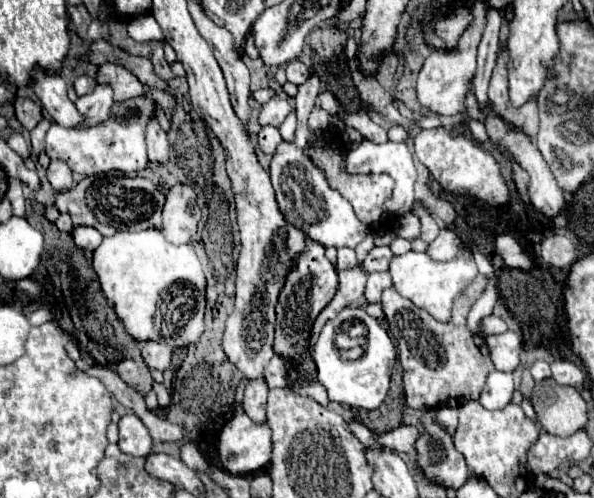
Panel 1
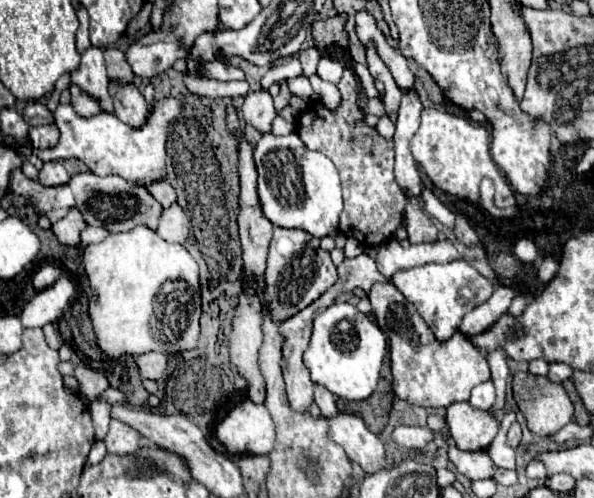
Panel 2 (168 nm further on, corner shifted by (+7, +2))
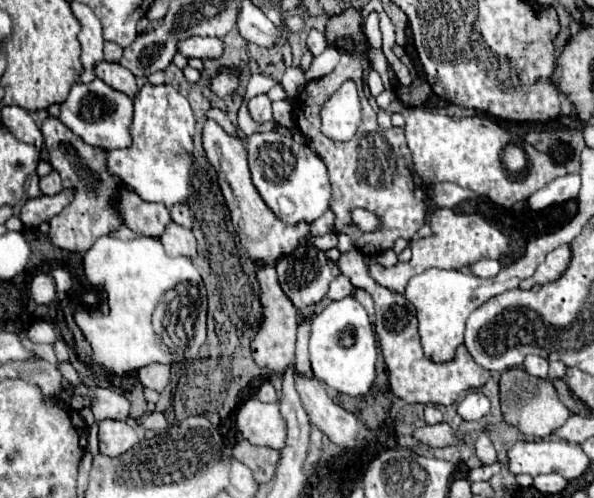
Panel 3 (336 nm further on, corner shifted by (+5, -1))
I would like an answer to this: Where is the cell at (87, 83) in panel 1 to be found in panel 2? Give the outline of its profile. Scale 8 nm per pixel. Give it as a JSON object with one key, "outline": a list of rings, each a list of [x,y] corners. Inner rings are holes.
{"outline":[[[71,84],[69,90],[71,90],[71,104],[73,104],[73,108],[77,110],[79,116],[93,116],[93,114],[101,112],[99,104],[89,94],[85,94],[79,86]]]}

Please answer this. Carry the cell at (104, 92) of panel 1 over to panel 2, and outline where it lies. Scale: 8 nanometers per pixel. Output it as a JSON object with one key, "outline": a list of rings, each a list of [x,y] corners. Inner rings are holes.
{"outline":[[[91,46],[81,54],[81,64],[75,72],[71,72],[71,82],[95,100],[99,100],[103,112],[111,114],[111,94],[107,92],[109,78],[105,70],[103,52],[97,46]]]}

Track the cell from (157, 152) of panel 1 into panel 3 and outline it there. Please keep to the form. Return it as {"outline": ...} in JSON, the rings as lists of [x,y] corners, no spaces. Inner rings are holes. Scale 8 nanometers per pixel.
{"outline":[[[101,61],[101,63],[97,63],[97,67],[95,67],[95,75],[97,75],[99,79],[103,79],[109,87],[113,87],[113,89],[129,95],[129,97],[135,97],[137,91],[139,91],[139,89],[137,89],[137,83],[135,83],[135,75],[133,75],[129,69],[121,67],[119,63]]]}

